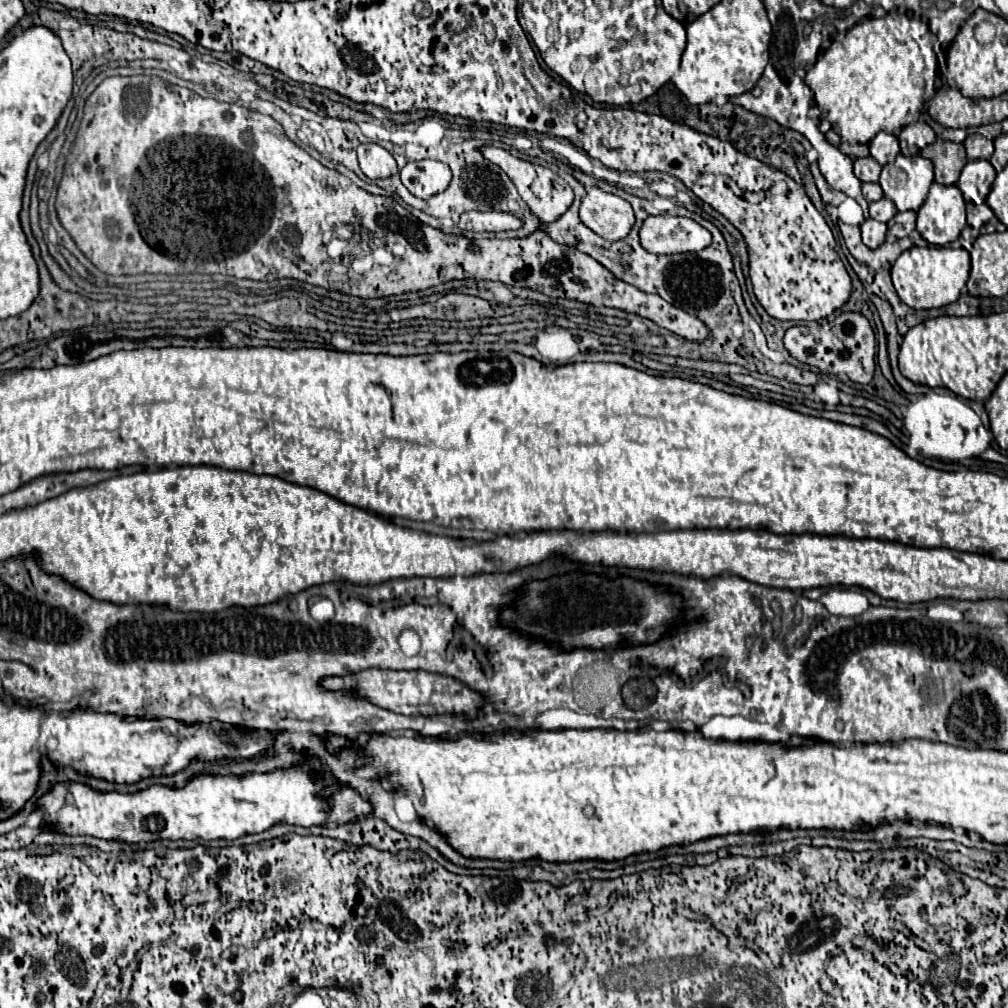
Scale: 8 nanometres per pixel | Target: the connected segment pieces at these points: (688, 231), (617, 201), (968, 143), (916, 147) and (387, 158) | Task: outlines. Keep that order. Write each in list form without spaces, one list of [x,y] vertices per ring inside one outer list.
[[[660,214],[644,220],[640,244],[652,254],[700,252],[712,244],[712,234],[692,218]]]
[[[592,186],[582,200],[580,220],[606,240],[622,240],[632,230],[636,218],[630,202]]]
[[[970,134],[964,140],[964,146],[970,160],[990,160],[994,152],[993,141],[984,138],[982,134]]]
[[[914,122],[914,124],[908,124],[906,128],[902,128],[898,140],[900,140],[902,154],[904,156],[914,156],[924,146],[932,144],[936,140],[936,134],[926,122]]]
[[[360,144],[358,146],[358,162],[360,162],[360,170],[370,180],[388,178],[398,172],[394,156],[378,144]]]

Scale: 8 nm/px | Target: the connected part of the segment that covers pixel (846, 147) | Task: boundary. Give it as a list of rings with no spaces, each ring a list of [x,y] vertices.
[[[840,144],[838,146],[846,156],[850,156],[850,158],[864,158],[864,156],[868,156],[870,152],[868,152],[868,146],[866,144]]]

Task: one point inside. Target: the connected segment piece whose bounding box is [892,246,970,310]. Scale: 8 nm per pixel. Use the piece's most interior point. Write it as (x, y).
(952, 264)

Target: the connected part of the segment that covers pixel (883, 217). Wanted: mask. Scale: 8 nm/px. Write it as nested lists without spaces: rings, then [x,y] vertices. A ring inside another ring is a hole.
[[[882,198],[882,200],[876,200],[870,204],[870,218],[878,220],[878,222],[888,222],[896,212],[898,212],[896,206],[888,198]]]

